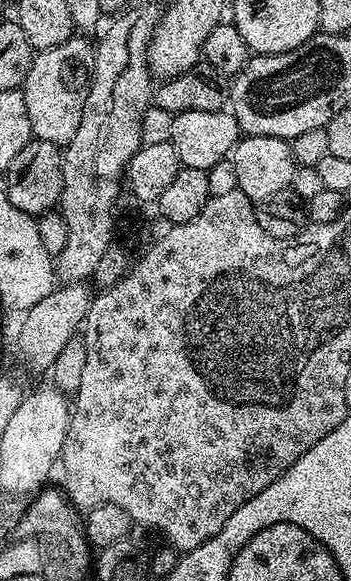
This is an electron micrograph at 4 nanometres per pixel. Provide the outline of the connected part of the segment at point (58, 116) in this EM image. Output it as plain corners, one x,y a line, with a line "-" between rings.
74,36
55,48
34,53
31,72
27,72
23,87
34,138
51,140
51,144
64,147
79,129
79,120
83,120
83,104
87,104
89,79
93,73
95,46
88,40
85,36

